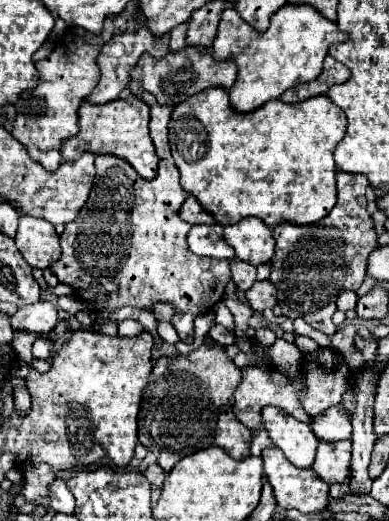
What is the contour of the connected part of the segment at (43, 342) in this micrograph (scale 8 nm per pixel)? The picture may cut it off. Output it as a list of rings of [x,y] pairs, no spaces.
[[[37,337],[35,343],[33,343],[33,347],[31,347],[31,353],[33,353],[35,359],[49,359],[51,349],[53,349],[53,343],[49,339]]]

